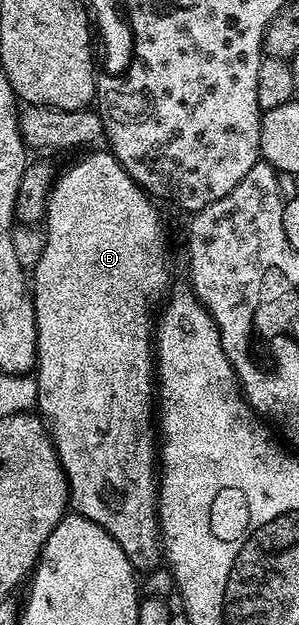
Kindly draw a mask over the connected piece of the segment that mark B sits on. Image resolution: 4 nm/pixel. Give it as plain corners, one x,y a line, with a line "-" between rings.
91,150
87,153
88,156
73,161
63,173
54,177
47,198
46,215
41,221
42,228
44,227
43,249
39,252
35,273
32,271
29,276
37,324
37,354
33,369
39,391
37,412
47,426
59,465
67,476
70,507
78,515
103,528
117,541
136,570
150,570
161,560
157,487
157,368
153,363
153,329
157,324
156,313
160,311
165,300
163,291
171,284
171,260
167,257
167,236
163,233
163,220
155,209
156,201
144,192
143,187
121,167
119,159
112,156
110,151

